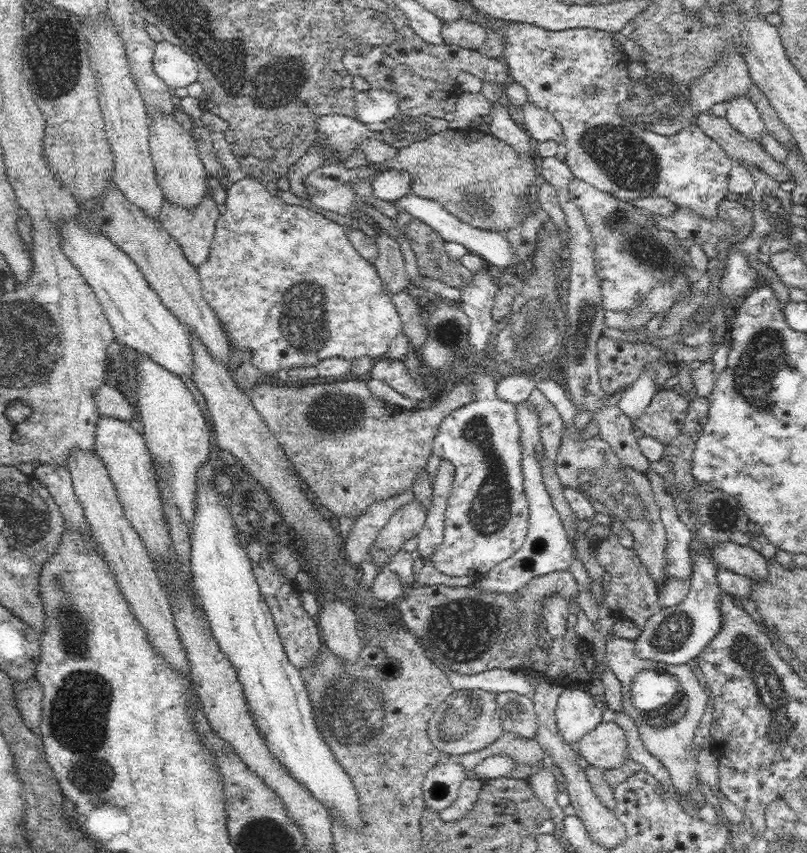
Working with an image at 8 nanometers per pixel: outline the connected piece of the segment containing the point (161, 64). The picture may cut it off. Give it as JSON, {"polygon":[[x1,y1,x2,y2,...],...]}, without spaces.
{"polygon":[[170,42,156,44,152,64,155,74,172,90,185,88,198,81,196,61]]}

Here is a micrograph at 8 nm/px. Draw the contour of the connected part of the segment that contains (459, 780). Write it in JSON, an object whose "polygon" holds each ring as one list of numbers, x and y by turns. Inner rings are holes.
{"polygon":[[452,757,446,765,437,764,423,780,423,801,437,816,454,804,461,784,467,779,465,769]]}

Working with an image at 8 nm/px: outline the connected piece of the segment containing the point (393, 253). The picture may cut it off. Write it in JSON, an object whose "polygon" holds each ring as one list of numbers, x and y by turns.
{"polygon":[[377,226,375,241,378,256,374,265,382,279,382,285,394,295,406,290,409,280,404,270,404,254,394,236]]}

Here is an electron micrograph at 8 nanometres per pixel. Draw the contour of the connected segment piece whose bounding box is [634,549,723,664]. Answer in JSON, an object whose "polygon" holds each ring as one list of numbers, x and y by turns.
{"polygon":[[691,549,690,552,692,553,692,560,694,561,693,564,693,573,690,576,691,585,688,591,688,594,686,598,684,599,684,602,681,602,680,604,677,604,675,607,672,607,670,609,664,607,660,609,660,612,657,612,652,616,652,619,646,624,646,627,642,630,642,634,640,634,640,637,634,641,636,643,636,655,642,659,646,660,656,660,660,662,665,662,666,664,686,664,690,663,693,659,696,659,698,654,708,646,708,642,712,642,714,638,716,638,717,635,719,635,719,631,721,630,723,626,723,617,722,617,722,609,720,609,720,596,722,596,722,589,720,589,720,585,718,585,718,579,716,579,716,574,718,574,719,568,708,559,708,553,702,552,702,553,696,553,694,549]]}

